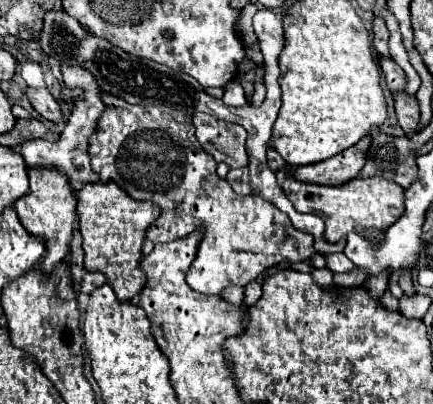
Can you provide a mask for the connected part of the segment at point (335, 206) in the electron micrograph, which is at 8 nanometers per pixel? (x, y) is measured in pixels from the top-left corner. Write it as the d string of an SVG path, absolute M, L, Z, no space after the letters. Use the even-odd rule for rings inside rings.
M273 148L267 150L267 160L269 160L269 168L273 172L285 170L287 172L287 180L283 182L283 192L285 196L293 202L295 210L303 212L303 214L317 214L323 218L325 222L325 232L323 238L329 242L337 242L341 236L347 236L349 232L359 232L363 228L387 228L391 226L395 220L399 220L399 216L403 216L405 212L405 196L403 196L403 188L391 180L373 176L373 178L355 178L347 184L341 186L317 186L317 184L303 184L299 180L291 178L291 168L283 162L283 158L279 156L279 152L275 152Z

